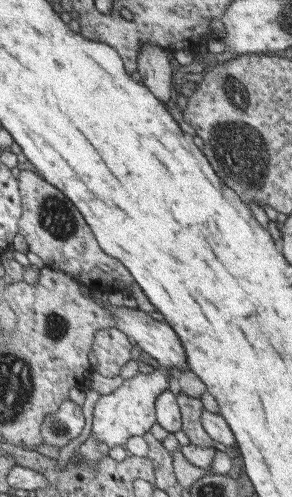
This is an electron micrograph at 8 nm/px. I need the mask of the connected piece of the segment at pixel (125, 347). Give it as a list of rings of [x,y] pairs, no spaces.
[[[115,327],[95,331],[91,341],[93,372],[107,378],[119,374],[119,369],[130,360],[131,348],[127,336]]]

